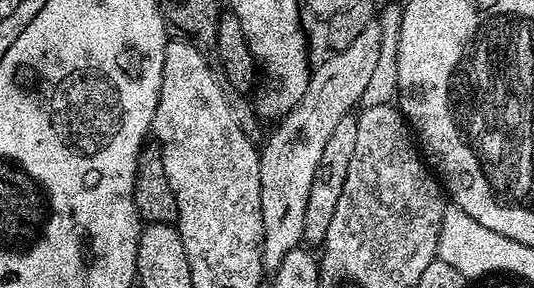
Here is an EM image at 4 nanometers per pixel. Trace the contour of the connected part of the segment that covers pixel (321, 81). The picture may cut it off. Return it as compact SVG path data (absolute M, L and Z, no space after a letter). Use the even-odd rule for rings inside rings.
M375 21L361 31L360 37L356 37L348 49L327 54L327 59L311 70L304 97L273 124L274 132L265 136L258 153L260 217L264 221L263 272L274 272L286 254L303 242L304 208L308 205L312 177L316 177L316 165L320 165L324 144L328 142L332 128L361 104L364 89L380 57L381 36L381 22Z

